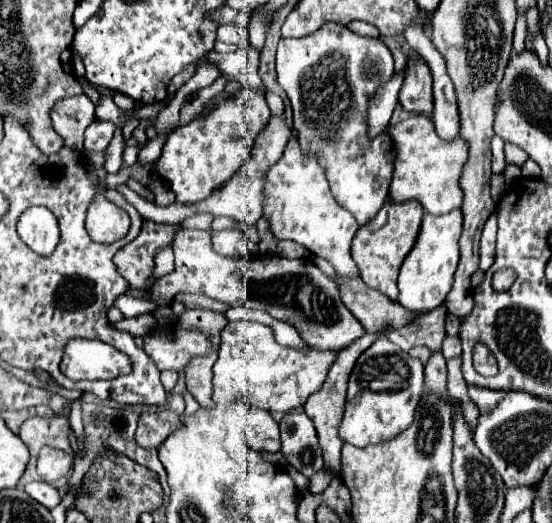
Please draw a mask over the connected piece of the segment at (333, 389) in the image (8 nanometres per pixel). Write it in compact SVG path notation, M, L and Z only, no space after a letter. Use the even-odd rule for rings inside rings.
M364 334L364 338L360 338L360 342L354 342L352 346L346 346L340 350L336 362L332 364L332 370L328 372L328 378L322 386L320 392L312 394L312 398L308 398L308 402L304 404L304 412L312 418L314 426L316 426L316 432L318 432L318 440L320 440L320 448L324 452L324 466L328 472L334 474L334 478L340 478L342 474L342 462L340 462L340 450L344 446L344 440L340 438L338 434L338 428L340 428L340 422L342 422L342 416L344 416L344 404L346 404L346 386L348 386L348 376L354 368L354 362L358 360L358 356L376 340L378 336L376 334Z

